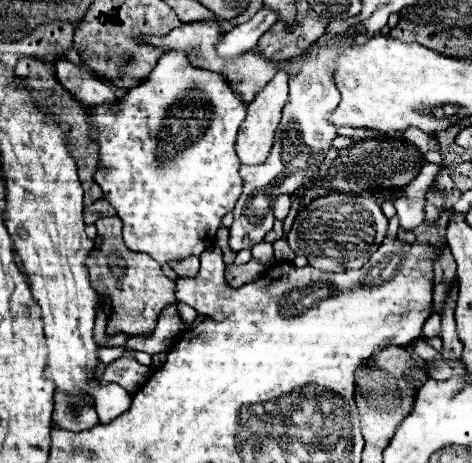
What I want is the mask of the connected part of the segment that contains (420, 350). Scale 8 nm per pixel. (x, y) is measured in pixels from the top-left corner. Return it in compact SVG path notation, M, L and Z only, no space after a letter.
M419 338L419 340L415 340L415 354L419 356L419 358L423 358L423 362L425 364L433 364L435 362L435 358L437 358L437 352L431 348L431 346L427 346L425 342L423 342L423 338Z

